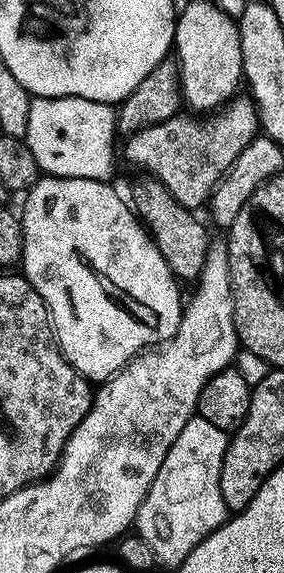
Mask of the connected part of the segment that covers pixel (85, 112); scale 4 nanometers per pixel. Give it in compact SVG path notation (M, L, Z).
M32 97L29 104L29 124L27 125L27 147L33 152L40 171L52 178L88 178L110 183L115 170L115 150L111 145L117 135L117 114L108 103L89 100L85 97Z

